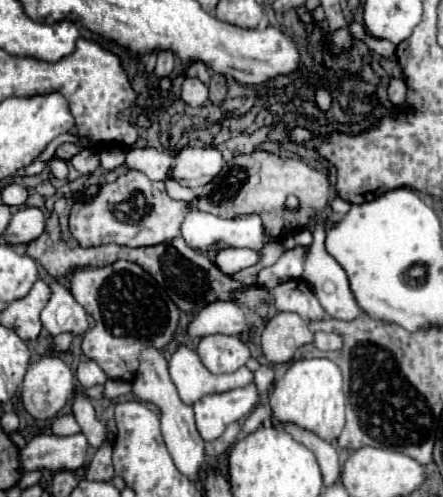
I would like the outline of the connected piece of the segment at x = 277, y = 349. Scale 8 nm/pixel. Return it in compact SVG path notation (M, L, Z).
M279 312L267 320L261 332L261 348L271 364L285 364L293 358L295 350L313 342L309 326L293 312Z

